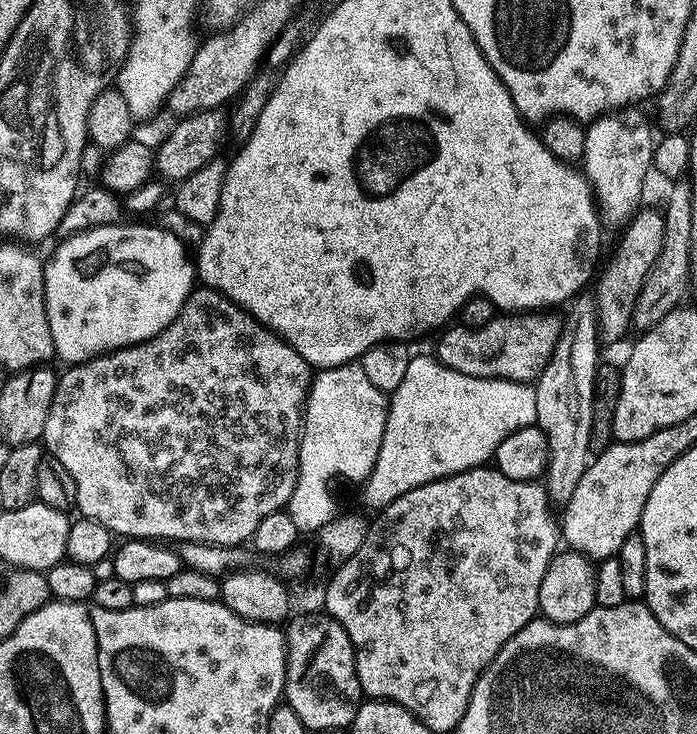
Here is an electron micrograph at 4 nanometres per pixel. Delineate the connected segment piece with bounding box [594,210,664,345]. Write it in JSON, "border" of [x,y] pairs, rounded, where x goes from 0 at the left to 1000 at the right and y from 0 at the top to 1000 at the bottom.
{"border":[[[918,286],[908,293],[907,298],[894,307],[895,323],[884,332],[872,361],[859,372],[854,383],[857,444],[859,462],[869,470],[890,463],[900,455],[901,447],[908,446],[907,429],[910,428],[910,411],[921,395],[921,384],[925,373],[938,362],[944,351],[944,341],[950,341],[950,319],[953,317],[953,296],[945,287],[924,289]]]}

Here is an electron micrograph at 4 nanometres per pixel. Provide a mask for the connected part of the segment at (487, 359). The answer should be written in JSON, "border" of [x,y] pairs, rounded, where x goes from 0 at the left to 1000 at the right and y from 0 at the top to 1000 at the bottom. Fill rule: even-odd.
{"border":[[[753,422],[739,428],[713,428],[697,444],[669,447],[664,444],[643,444],[636,448],[631,465],[626,469],[623,485],[646,504],[654,504],[661,510],[679,511],[680,515],[726,516],[743,522],[759,523],[770,519],[779,507],[779,501],[789,493],[805,454],[805,432],[796,431],[792,422]]]}

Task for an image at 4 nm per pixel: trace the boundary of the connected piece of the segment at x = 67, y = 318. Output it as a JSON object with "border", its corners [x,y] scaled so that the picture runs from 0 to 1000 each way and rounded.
{"border":[[[171,302],[161,307],[143,307],[139,311],[123,312],[121,316],[112,316],[105,322],[88,326],[85,328],[88,332],[80,338],[80,350],[77,350],[75,356],[70,353],[67,358],[65,358],[63,405],[66,406],[66,428],[72,439],[72,455],[77,460],[80,485],[85,486],[85,489],[92,489],[93,492],[90,495],[93,497],[116,496],[125,490],[135,489],[138,485],[149,485],[154,480],[168,480],[171,474],[185,474],[187,471],[202,469],[215,460],[221,460],[232,450],[238,450],[238,444],[244,444],[244,439],[250,439],[250,433],[255,433],[255,422],[261,422],[267,406],[277,395],[278,354],[264,331],[245,316],[225,309],[222,304],[181,304],[182,302]]]}

